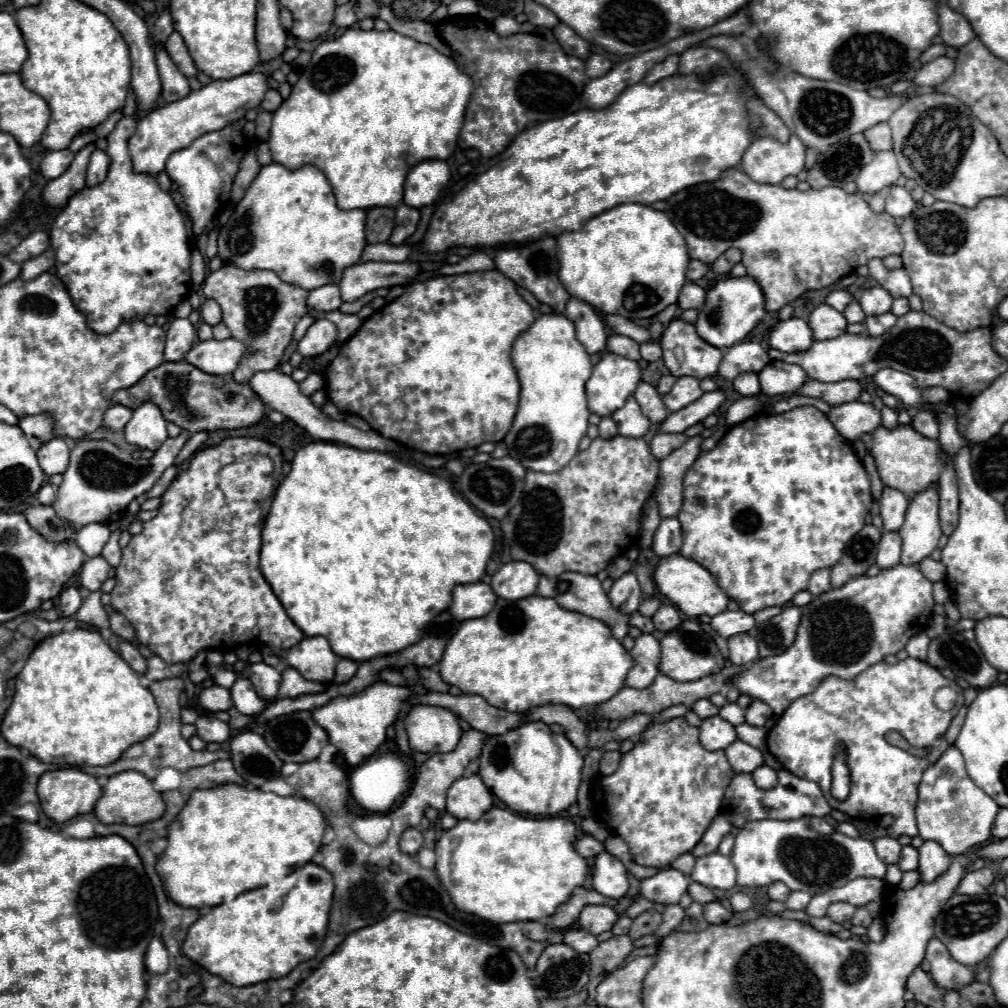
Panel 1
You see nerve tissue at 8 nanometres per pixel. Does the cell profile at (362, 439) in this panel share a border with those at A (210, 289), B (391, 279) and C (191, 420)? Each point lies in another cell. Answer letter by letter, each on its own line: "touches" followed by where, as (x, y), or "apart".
A: touches (261, 370)
B: apart
C: touches (258, 395)

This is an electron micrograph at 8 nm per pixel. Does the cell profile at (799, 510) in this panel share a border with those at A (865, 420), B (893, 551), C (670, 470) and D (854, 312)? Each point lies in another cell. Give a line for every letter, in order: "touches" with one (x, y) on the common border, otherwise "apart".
A: touches (837, 429)
B: apart
C: touches (683, 481)
D: apart

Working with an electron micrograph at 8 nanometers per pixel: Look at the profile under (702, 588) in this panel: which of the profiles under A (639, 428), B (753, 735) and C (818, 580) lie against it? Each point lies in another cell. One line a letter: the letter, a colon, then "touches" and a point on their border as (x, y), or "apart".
A: apart
B: apart
C: apart

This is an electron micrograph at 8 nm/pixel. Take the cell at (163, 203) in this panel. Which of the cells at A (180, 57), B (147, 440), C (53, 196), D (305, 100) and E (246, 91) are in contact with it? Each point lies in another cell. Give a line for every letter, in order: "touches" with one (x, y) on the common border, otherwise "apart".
A: apart
B: apart
C: touches (71, 196)
D: apart
E: touches (131, 157)

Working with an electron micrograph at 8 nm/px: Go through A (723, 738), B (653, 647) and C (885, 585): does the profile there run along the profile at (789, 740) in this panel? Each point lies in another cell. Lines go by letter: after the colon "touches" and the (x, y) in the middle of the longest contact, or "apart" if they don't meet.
A: apart
B: apart
C: touches (823, 679)

